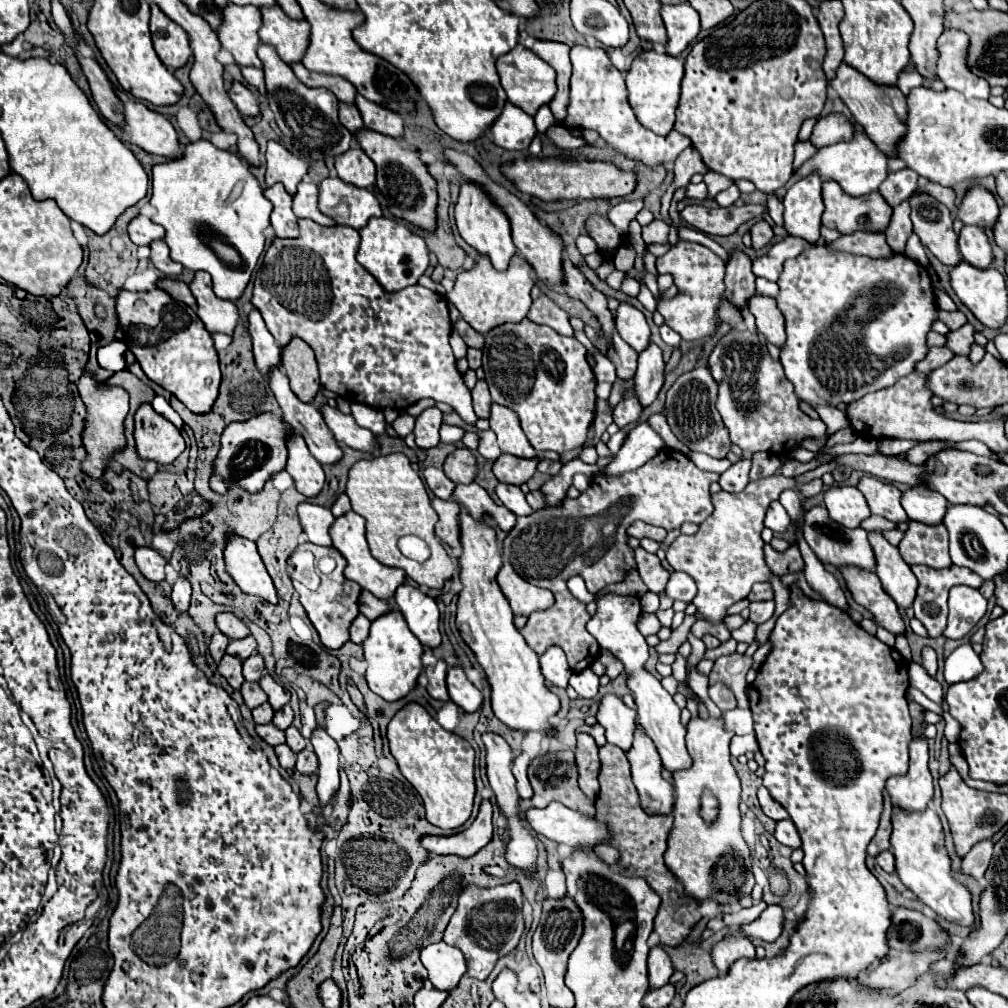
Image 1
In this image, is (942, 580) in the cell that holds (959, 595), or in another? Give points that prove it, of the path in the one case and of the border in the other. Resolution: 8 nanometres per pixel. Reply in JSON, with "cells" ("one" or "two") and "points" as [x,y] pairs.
{"cells":"two","points":[[943,635],[949,614],[949,591],[955,585],[968,585],[972,588],[979,589]]}

